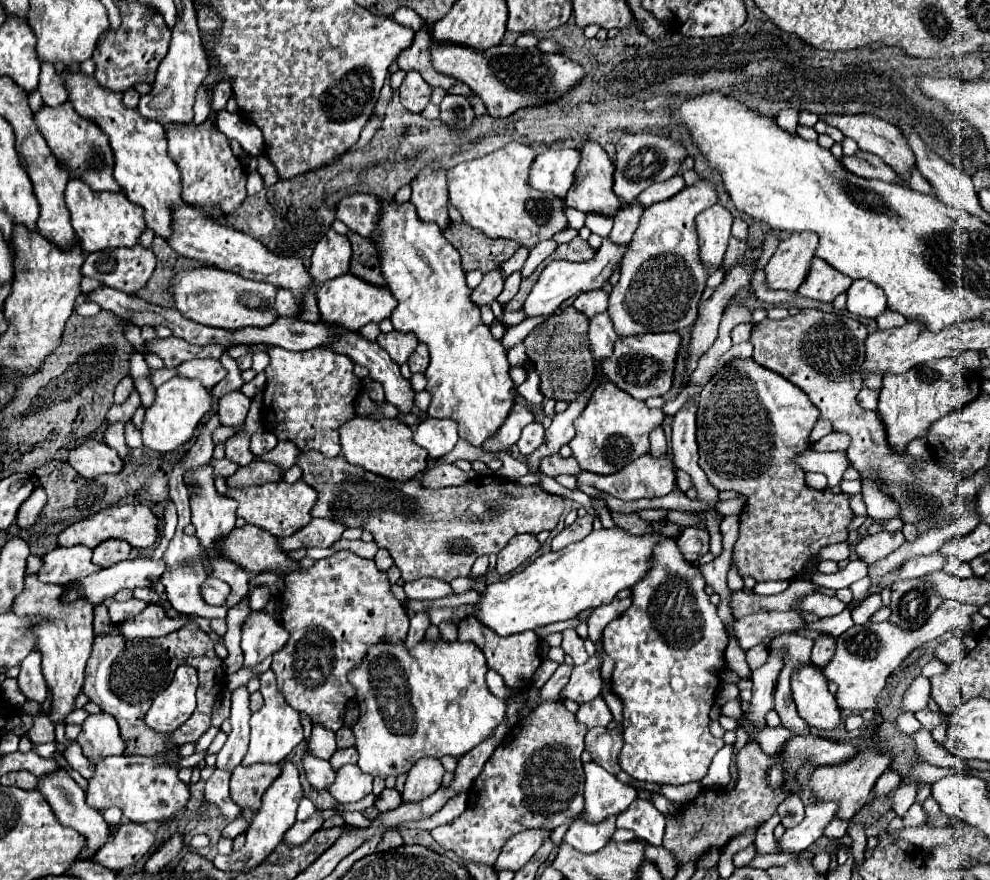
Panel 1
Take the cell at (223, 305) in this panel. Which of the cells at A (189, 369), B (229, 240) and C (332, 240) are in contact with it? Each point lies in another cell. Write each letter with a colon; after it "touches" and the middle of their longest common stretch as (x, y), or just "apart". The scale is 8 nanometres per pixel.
A: apart
B: touches (243, 275)
C: apart

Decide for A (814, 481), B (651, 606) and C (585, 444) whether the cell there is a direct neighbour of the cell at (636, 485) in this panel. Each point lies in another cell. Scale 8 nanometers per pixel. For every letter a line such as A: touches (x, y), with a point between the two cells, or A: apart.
A: apart
B: apart
C: touches (615, 472)

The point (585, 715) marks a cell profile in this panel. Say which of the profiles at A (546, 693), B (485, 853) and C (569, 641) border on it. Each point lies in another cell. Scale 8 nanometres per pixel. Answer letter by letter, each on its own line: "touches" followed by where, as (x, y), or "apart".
A: apart
B: touches (579, 722)
C: apart

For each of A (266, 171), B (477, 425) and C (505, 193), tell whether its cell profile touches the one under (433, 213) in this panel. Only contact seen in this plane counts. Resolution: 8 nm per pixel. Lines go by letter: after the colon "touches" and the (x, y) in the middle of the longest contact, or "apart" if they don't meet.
A: apart
B: touches (424, 220)
C: touches (446, 187)

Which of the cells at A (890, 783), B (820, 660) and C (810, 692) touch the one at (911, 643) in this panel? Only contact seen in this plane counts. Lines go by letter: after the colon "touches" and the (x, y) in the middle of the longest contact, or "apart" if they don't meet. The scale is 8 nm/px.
A: apart
B: touches (833, 655)
C: touches (824, 676)

